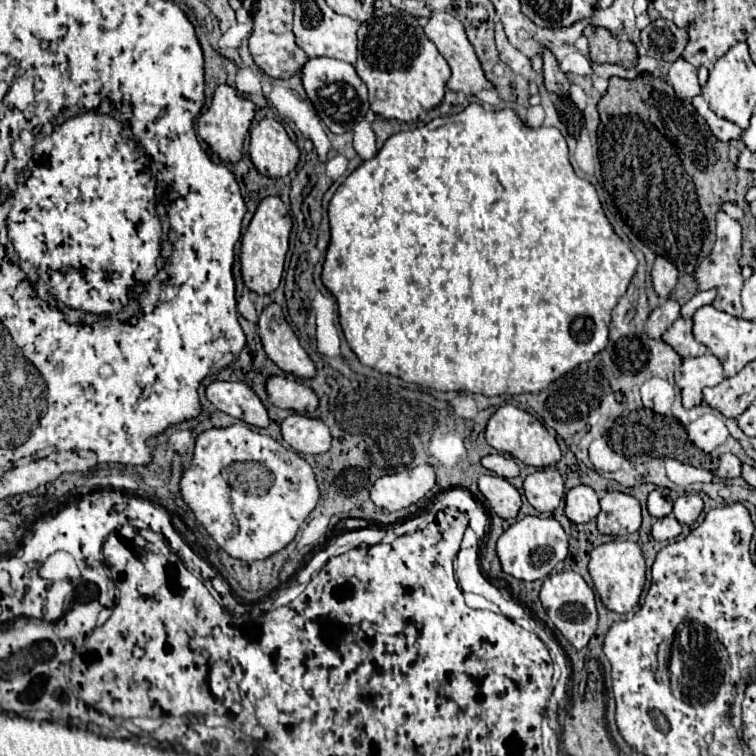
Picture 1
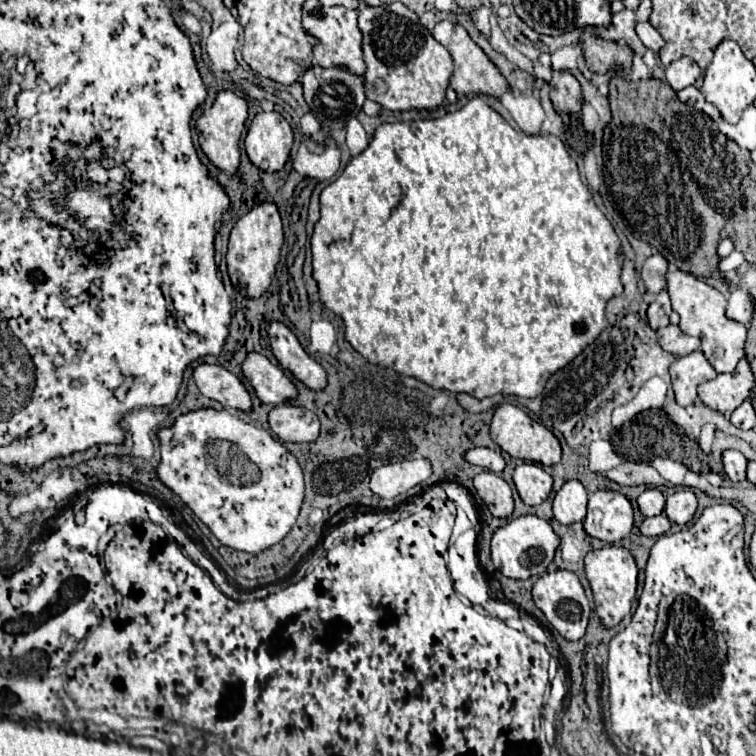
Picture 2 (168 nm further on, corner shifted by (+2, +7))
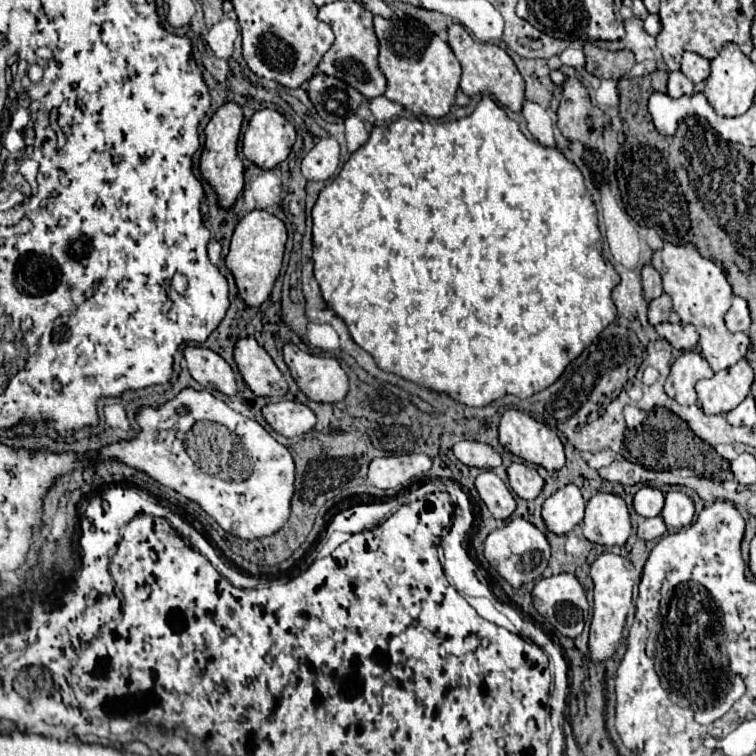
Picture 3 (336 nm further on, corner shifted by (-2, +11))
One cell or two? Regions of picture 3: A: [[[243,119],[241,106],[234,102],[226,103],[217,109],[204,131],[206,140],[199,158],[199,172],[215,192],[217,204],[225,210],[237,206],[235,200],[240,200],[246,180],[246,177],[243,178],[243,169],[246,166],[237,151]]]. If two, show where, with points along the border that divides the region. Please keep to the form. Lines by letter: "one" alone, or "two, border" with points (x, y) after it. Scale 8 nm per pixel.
A: one

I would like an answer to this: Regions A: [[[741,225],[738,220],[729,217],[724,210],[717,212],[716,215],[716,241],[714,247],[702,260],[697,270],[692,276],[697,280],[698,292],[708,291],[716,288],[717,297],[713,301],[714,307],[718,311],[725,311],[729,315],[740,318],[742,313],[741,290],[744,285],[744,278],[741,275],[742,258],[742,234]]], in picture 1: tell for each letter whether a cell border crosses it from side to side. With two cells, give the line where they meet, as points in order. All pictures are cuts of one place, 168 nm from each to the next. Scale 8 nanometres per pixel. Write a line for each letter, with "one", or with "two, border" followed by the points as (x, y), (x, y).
A: one

